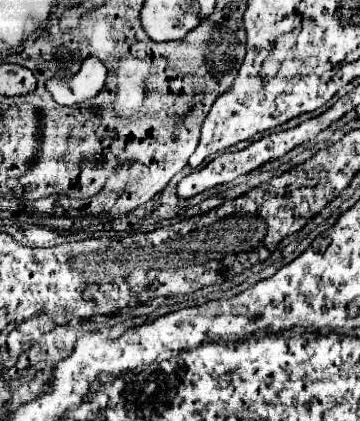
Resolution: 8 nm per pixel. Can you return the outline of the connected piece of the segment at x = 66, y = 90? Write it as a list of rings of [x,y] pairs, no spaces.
[[[89,56],[73,78],[51,78],[47,82],[47,92],[57,104],[79,104],[101,92],[105,86],[105,76],[105,66],[97,58]]]

